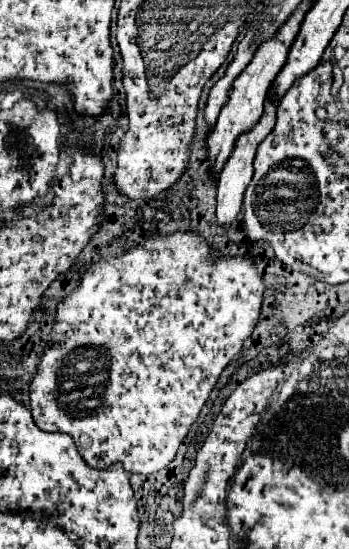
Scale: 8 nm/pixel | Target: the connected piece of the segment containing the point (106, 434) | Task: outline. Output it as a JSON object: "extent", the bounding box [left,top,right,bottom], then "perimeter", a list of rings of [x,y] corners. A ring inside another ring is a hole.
{"extent":[30,232,264,474],"perimeter":[[[196,232],[152,236],[142,246],[100,258],[56,306],[52,338],[30,382],[30,410],[36,426],[70,434],[92,468],[108,468],[114,462],[122,462],[126,472],[136,474],[166,468],[222,370],[252,336],[262,300],[264,280],[256,274],[254,258],[222,256]]]}

